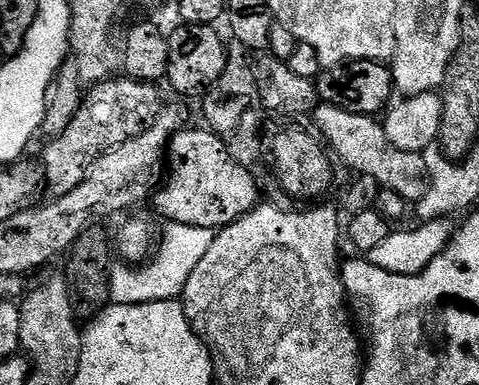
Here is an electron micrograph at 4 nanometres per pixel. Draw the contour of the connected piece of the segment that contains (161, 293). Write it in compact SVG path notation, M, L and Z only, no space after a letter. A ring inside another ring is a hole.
M167 223L165 227L166 229L160 232L160 243L149 262L141 266L122 266L126 268L111 267L110 298L113 303L147 304L161 300L178 300L181 297L188 278L192 278L192 270L196 270L201 259L208 254L216 234L210 228L183 224ZM161 240L162 245L160 245Z

